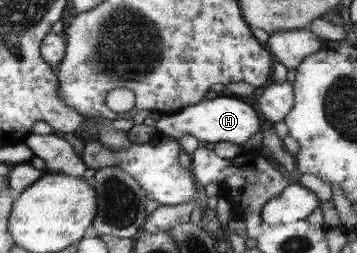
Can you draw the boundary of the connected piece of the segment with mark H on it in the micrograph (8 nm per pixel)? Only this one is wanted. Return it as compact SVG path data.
M217 96L212 100L198 102L194 106L186 106L176 114L162 115L156 124L156 128L159 134L170 139L180 140L186 135L192 135L198 138L198 141L231 142L242 146L248 136L259 132L260 120L248 104L234 100L234 96L232 98L230 96Z

